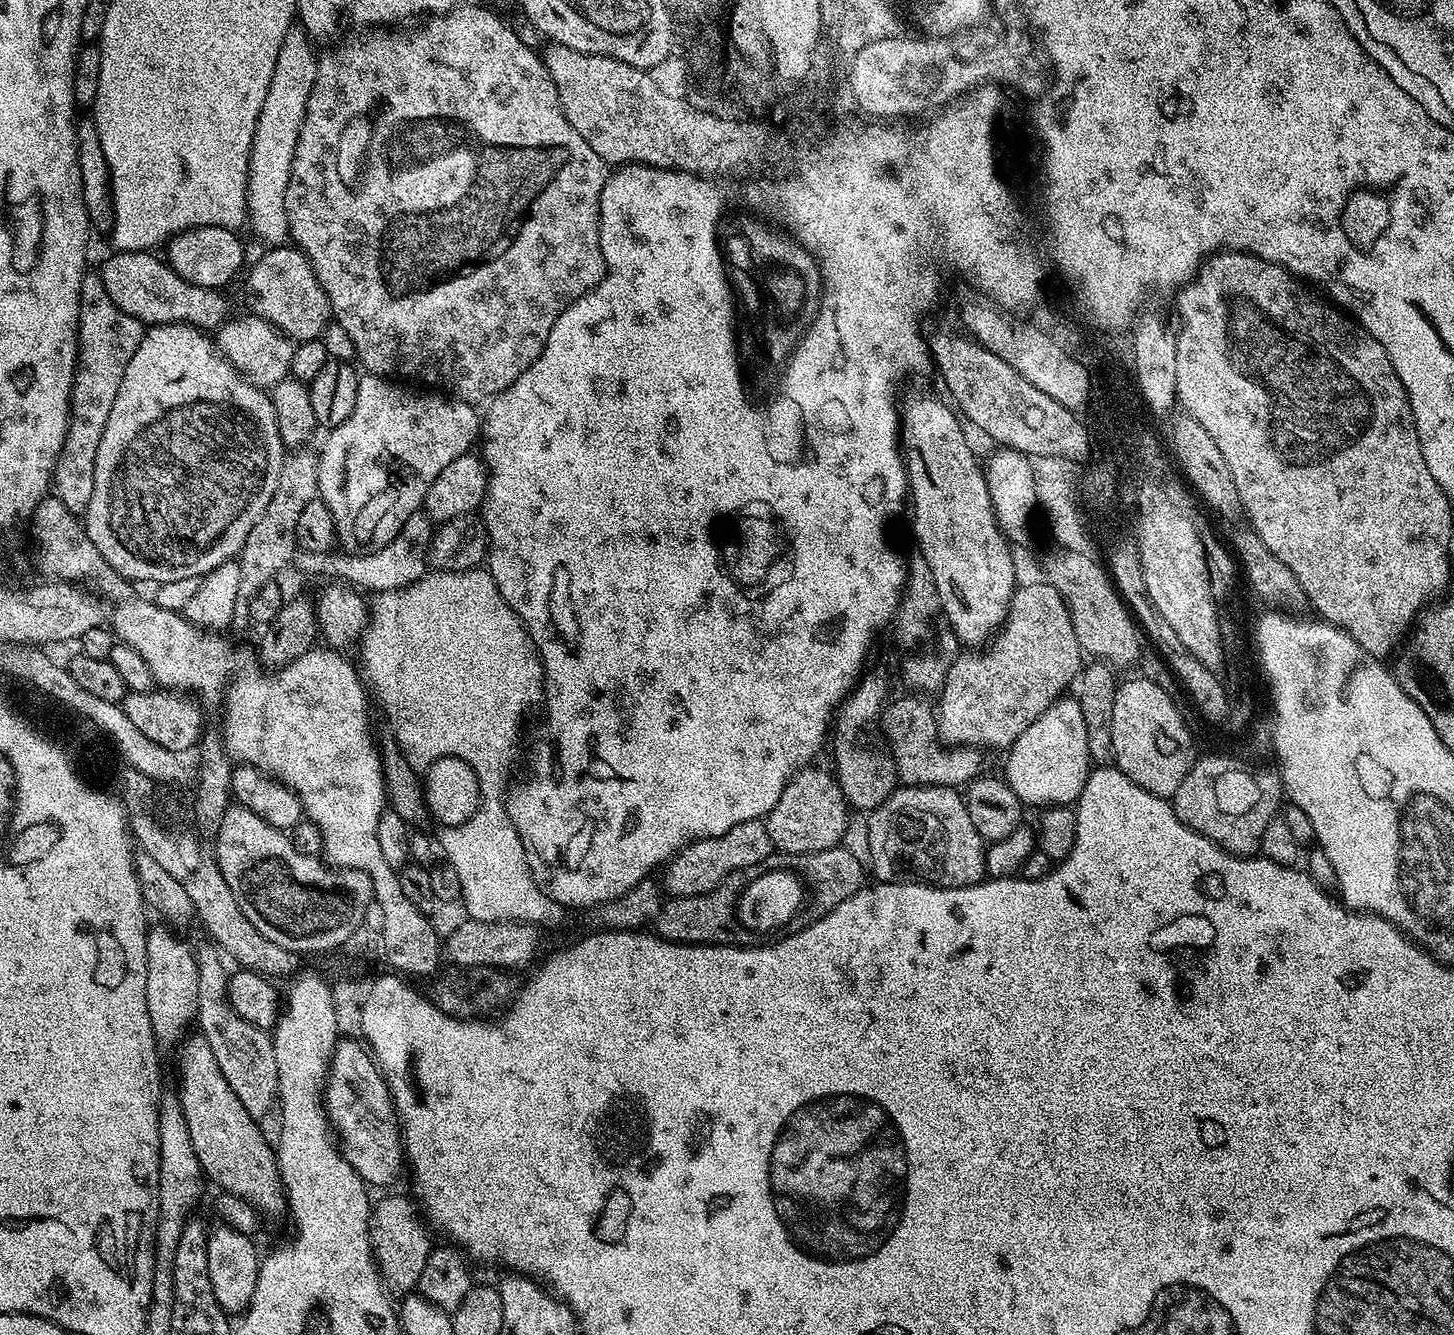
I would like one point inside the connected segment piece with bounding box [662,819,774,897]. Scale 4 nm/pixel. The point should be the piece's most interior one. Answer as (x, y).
(702, 865)

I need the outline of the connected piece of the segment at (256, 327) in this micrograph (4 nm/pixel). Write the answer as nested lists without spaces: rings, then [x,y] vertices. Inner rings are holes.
[[[255,314],[247,315],[248,316],[240,316],[237,320],[235,320],[235,318],[225,320],[219,328],[215,329],[214,343],[216,347],[219,348],[221,354],[223,354],[251,384],[265,390],[271,390],[278,382],[289,379],[297,345],[291,338],[284,335],[283,332],[279,332],[274,325],[270,322],[266,322],[261,316]]]

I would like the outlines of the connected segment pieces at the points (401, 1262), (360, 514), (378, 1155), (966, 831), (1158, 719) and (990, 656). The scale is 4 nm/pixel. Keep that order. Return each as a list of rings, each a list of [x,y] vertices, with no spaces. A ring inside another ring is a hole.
[[[388,1196],[377,1204],[375,1201],[368,1217],[372,1253],[380,1277],[384,1279],[384,1287],[392,1294],[408,1294],[415,1289],[418,1278],[422,1278],[422,1270],[426,1267],[426,1258],[430,1258],[434,1247],[433,1233],[421,1209],[409,1200],[404,1196]]]
[[[361,375],[354,414],[350,414],[342,426],[331,429],[325,435],[328,437],[324,440],[324,449],[319,449],[318,496],[326,502],[334,518],[336,539],[345,553],[373,552],[393,540],[407,520],[421,511],[434,478],[438,478],[454,458],[469,455],[476,436],[478,440],[481,435],[481,413],[479,416],[477,409],[468,401],[432,390],[411,392],[403,386],[408,387],[383,376]]]
[[[337,1039],[332,1052],[328,1079],[324,1085],[324,1113],[338,1137],[346,1162],[354,1166],[365,1184],[373,1189],[384,1188],[406,1172],[406,1153],[396,1106],[373,1053],[359,1039],[344,1039]]]
[[[907,786],[897,787],[895,792],[890,794],[890,798],[886,798],[886,802],[882,802],[882,806],[878,806],[867,817],[868,820],[868,856],[872,859],[872,868],[870,864],[870,872],[876,875],[877,881],[885,884],[898,884],[907,882],[909,884],[931,884],[933,888],[965,888],[971,884],[981,883],[985,879],[984,871],[984,853],[986,851],[986,841],[978,834],[978,830],[974,830],[974,822],[970,822],[970,814],[968,807],[964,805],[964,796],[955,788],[947,788],[946,786],[918,786],[910,788]]]
[[[1143,678],[1128,680],[1119,685],[1114,694],[1114,722],[1112,723],[1112,758],[1130,782],[1142,786],[1155,796],[1171,798],[1182,778],[1192,768],[1194,733],[1188,728],[1171,701],[1170,694],[1154,682]]]
[[[1047,582],[1024,584],[1017,587],[1008,607],[1004,625],[992,637],[986,650],[968,650],[957,656],[946,682],[938,693],[938,715],[936,725],[940,738],[949,746],[966,748],[1011,748],[1013,742],[1050,707],[1071,689],[1072,680],[1082,667],[1082,649],[1070,622],[1070,610],[1058,594],[1058,590]]]

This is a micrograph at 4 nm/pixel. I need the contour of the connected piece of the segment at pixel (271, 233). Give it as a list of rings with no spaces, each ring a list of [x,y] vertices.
[[[299,26],[289,28],[282,48],[278,52],[274,76],[271,78],[270,89],[267,90],[262,113],[255,127],[254,142],[251,144],[251,162],[248,167],[247,210],[248,226],[265,243],[267,247],[283,247],[289,241],[289,220],[286,218],[286,186],[289,185],[290,170],[297,146],[301,124],[305,120],[306,104],[313,90],[314,78],[317,77],[317,55],[314,54],[311,39]]]

